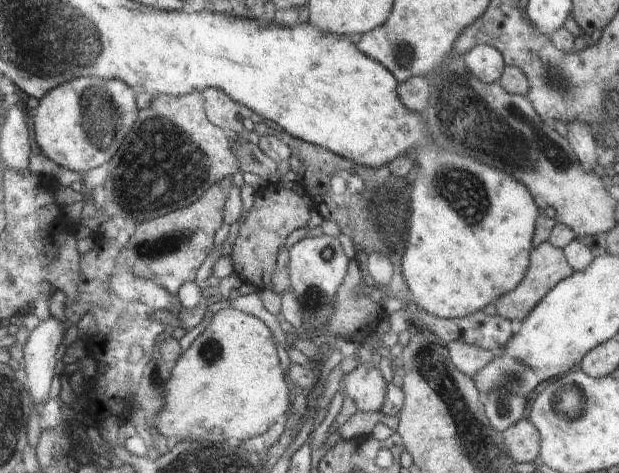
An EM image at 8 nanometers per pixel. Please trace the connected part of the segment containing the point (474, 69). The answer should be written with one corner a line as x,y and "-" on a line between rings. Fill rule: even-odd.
487,44
476,45
462,56
470,74
486,84
498,82
505,70
504,55
497,47

